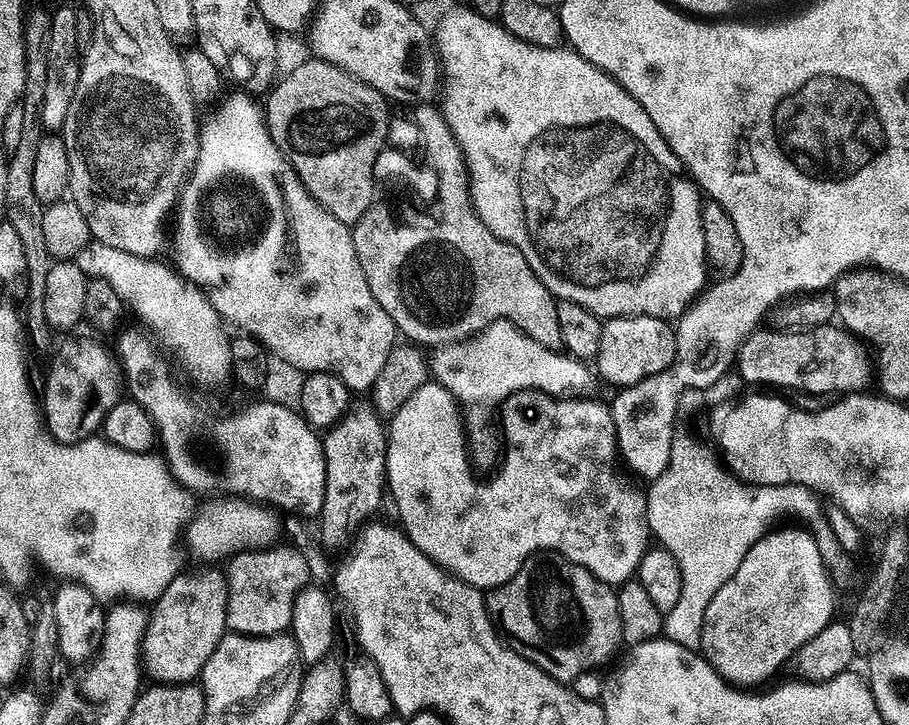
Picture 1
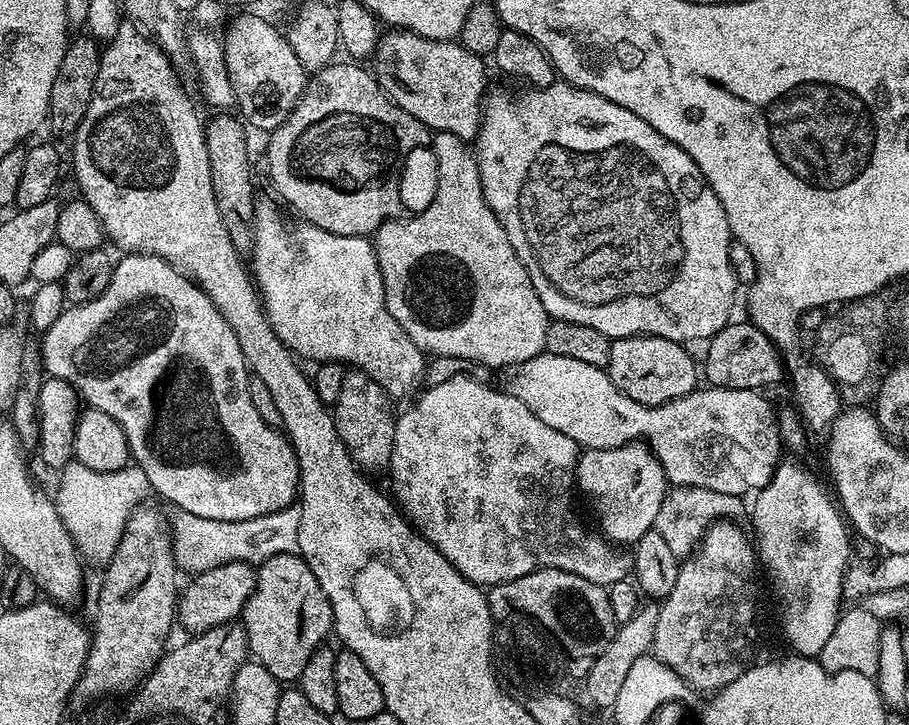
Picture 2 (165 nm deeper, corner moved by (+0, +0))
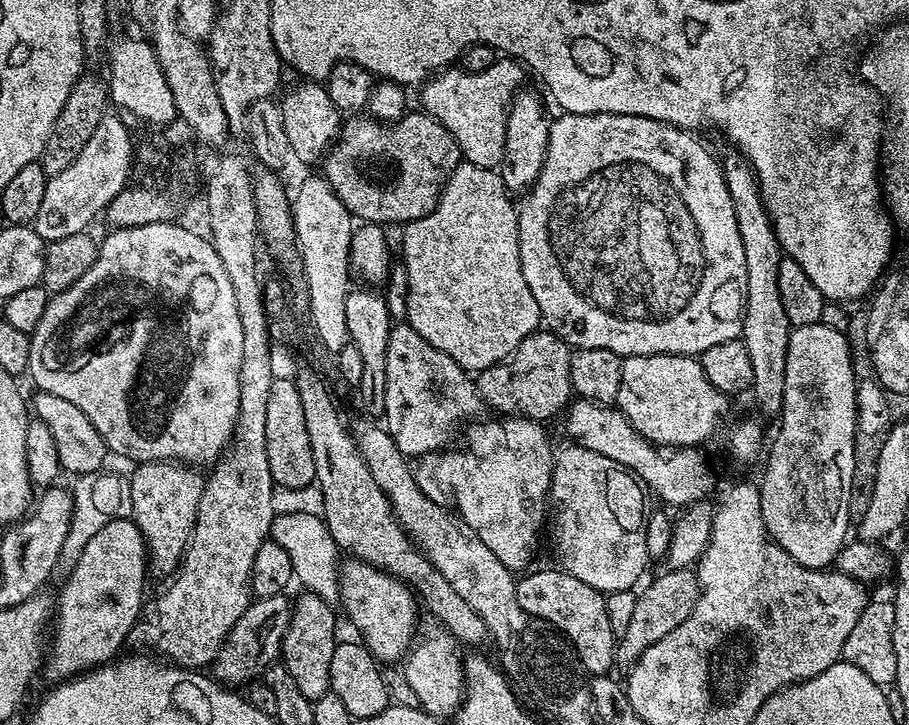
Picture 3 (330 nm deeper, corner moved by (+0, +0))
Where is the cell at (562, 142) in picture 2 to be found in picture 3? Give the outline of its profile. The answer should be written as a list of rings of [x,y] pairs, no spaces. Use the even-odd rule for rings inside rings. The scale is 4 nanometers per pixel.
[[[560,114],[560,115],[557,115],[557,117],[558,117],[558,118],[557,118],[557,120],[555,120],[555,119],[553,119],[553,120],[552,120],[552,121],[551,121],[551,123],[549,123],[549,126],[548,126],[548,129],[549,129],[549,130],[550,130],[550,138],[549,138],[549,139],[548,139],[548,153],[547,153],[547,154],[546,154],[546,158],[545,158],[545,159],[544,159],[544,165],[543,165],[543,166],[542,166],[542,168],[541,168],[541,172],[540,172],[540,173],[539,173],[539,174],[538,174],[538,176],[537,176],[537,178],[536,178],[536,183],[535,183],[535,184],[533,184],[533,185],[532,185],[532,187],[530,187],[530,188],[528,188],[528,189],[527,189],[527,192],[526,192],[526,195],[525,195],[525,196],[524,196],[524,197],[526,197],[526,196],[528,196],[528,197],[526,197],[526,198],[525,198],[525,200],[524,200],[524,205],[523,205],[523,204],[522,204],[522,203],[521,203],[521,204],[520,204],[520,205],[519,205],[519,208],[518,208],[518,215],[519,215],[519,217],[520,217],[520,221],[519,221],[519,222],[518,222],[518,230],[519,230],[519,231],[520,231],[520,261],[521,261],[521,262],[522,262],[522,274],[523,274],[523,275],[524,275],[524,277],[525,277],[525,278],[526,278],[526,286],[530,286],[530,294],[534,294],[534,302],[538,302],[538,310],[539,310],[539,311],[540,311],[540,318],[541,318],[541,321],[543,321],[543,323],[544,323],[544,324],[545,324],[545,325],[546,325],[546,328],[547,328],[547,331],[550,331],[550,332],[552,332],[552,333],[554,333],[554,335],[556,335],[556,336],[561,336],[561,337],[562,337],[562,339],[564,339],[564,343],[565,343],[565,344],[567,344],[567,345],[568,345],[568,347],[569,347],[569,349],[572,349],[572,350],[575,350],[575,349],[577,349],[577,348],[585,348],[585,349],[586,349],[586,350],[614,350],[614,354],[618,354],[618,355],[619,355],[619,356],[621,356],[621,358],[623,358],[623,357],[625,357],[625,356],[649,356],[649,355],[650,355],[650,354],[674,354],[674,355],[675,355],[675,356],[694,356],[694,357],[699,357],[699,355],[700,355],[700,353],[702,353],[702,352],[705,352],[705,351],[706,351],[706,350],[710,350],[710,346],[718,346],[718,342],[730,342],[730,341],[731,341],[731,340],[735,340],[735,339],[737,339],[737,337],[739,337],[739,336],[740,336],[740,335],[741,335],[741,328],[742,328],[742,326],[743,326],[743,314],[744,314],[744,307],[745,307],[745,306],[746,306],[746,302],[747,302],[747,266],[746,266],[746,255],[745,255],[745,251],[744,251],[744,249],[743,249],[743,244],[742,244],[742,234],[740,234],[740,233],[739,233],[739,232],[738,232],[738,221],[737,221],[737,219],[736,219],[736,218],[735,218],[735,210],[734,210],[734,202],[732,202],[732,201],[731,201],[731,196],[730,196],[730,192],[729,192],[729,190],[727,190],[727,184],[726,184],[726,178],[725,178],[725,177],[724,177],[724,170],[723,170],[723,167],[722,167],[722,164],[721,164],[721,161],[720,161],[720,160],[719,160],[719,159],[717,159],[717,161],[716,161],[716,160],[715,160],[715,158],[714,158],[714,157],[712,157],[712,156],[711,156],[711,154],[710,154],[710,153],[708,153],[708,152],[707,152],[707,150],[706,150],[706,149],[704,149],[704,148],[703,148],[703,146],[702,146],[702,145],[700,145],[700,144],[699,144],[699,142],[698,142],[698,141],[696,141],[696,140],[695,140],[695,138],[694,138],[694,137],[692,137],[692,136],[695,136],[695,135],[693,135],[693,133],[692,133],[692,132],[691,132],[691,131],[688,131],[688,130],[685,130],[685,129],[683,129],[683,128],[676,128],[676,127],[674,127],[674,126],[673,126],[673,125],[672,125],[672,124],[663,124],[663,123],[662,123],[662,122],[658,122],[658,121],[657,121],[657,120],[652,120],[652,119],[650,119],[650,117],[648,117],[648,116],[627,116],[627,115],[626,115],[626,114],[578,114],[578,115],[577,115],[577,116],[569,116],[569,115],[567,115],[567,114]]]

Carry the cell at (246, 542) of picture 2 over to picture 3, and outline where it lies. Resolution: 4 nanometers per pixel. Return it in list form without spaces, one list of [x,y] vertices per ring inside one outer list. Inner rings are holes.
[[[281,511],[272,519],[271,539],[286,554],[290,554],[292,574],[297,581],[301,580],[307,591],[318,594],[327,604],[335,605],[340,599],[340,564],[338,549],[330,530],[324,525],[323,515],[312,512]]]

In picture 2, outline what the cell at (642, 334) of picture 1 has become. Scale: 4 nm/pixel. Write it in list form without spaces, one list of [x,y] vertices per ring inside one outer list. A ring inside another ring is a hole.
[[[631,336],[613,340],[606,371],[622,394],[651,408],[690,395],[698,384],[698,364],[692,353],[681,341],[661,336]]]

